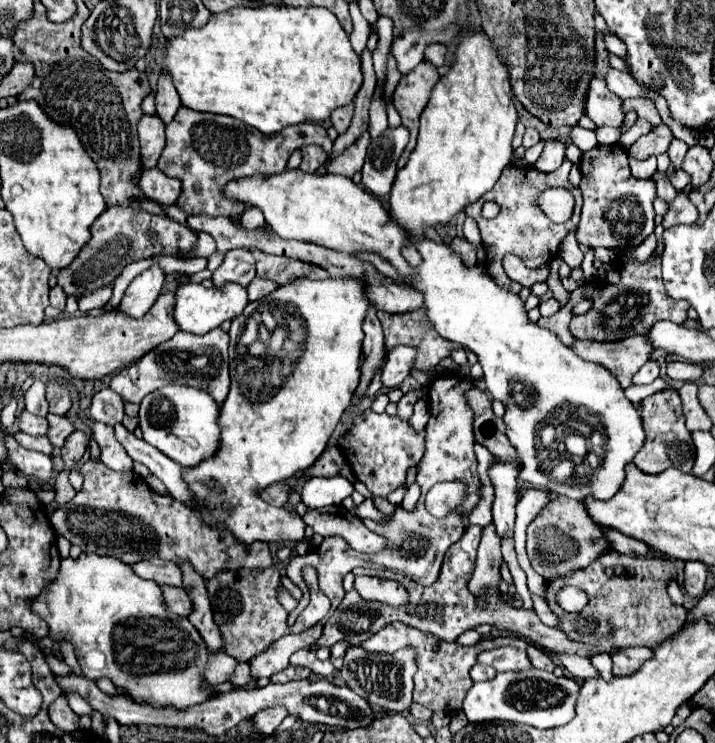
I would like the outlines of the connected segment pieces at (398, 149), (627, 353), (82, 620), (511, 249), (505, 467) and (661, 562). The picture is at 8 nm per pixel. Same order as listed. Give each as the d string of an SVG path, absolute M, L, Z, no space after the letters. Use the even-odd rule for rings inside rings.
M398 125L374 137L368 145L366 163L362 167L362 185L376 197L388 195L396 179L396 161L408 145L408 129Z
M642 335L624 339L624 343L592 343L578 339L572 349L582 359L608 369L620 381L622 389L630 387L630 379L646 361L650 361L654 351L652 341Z
M82 553L78 559L64 559L60 563L56 581L46 587L40 599L32 601L32 609L48 623L50 637L54 641L68 639L76 647L78 659L84 659L88 651L100 651L106 657L106 665L98 673L86 675L88 679L98 681L100 677L108 677L114 685L124 687L128 695L138 703L150 703L154 707L174 705L178 709L186 709L214 695L212 691L200 689L200 685L206 685L202 679L202 669L210 657L204 641L200 639L200 633L188 619L182 619L168 611L162 589L158 589L156 583L140 579L132 567L120 559L94 553Z
M564 159L564 163L552 171L552 173L542 173L538 171L536 167L518 167L518 165L510 165L510 167L504 167L498 183L494 185L492 191L484 193L476 203L470 203L464 211L468 217L472 217L478 227L480 227L480 233L482 233L482 243L486 247L486 269L488 273L492 275L492 279L496 279L498 283L504 283L506 287L512 287L512 291L520 291L522 285L516 285L514 281L508 279L508 275L504 273L502 269L502 259L506 253L514 253L518 255L526 267L540 267L542 263L548 263L556 257L558 249L560 249L560 243L562 239L568 235L568 231L572 227L578 225L580 221L580 209L582 209L582 195L580 195L580 189L578 187L572 187L570 181L568 181L568 175L570 175L570 169L572 169L572 163L568 159ZM546 187L564 187L568 189L572 195L574 195L574 215L566 221L566 223L552 223L536 205L534 205L534 197L544 191ZM486 201L494 201L500 205L500 213L498 217L486 221L482 219L480 215L480 209Z
M494 457L494 463L488 469L488 477L494 485L492 517L494 517L494 525L500 537L510 537L514 529L516 503L520 499L518 475L520 475L520 463L516 459L504 461L504 459Z
M606 551L586 569L568 577L554 577L546 583L546 601L558 617L562 629L572 641L594 647L594 653L610 653L626 647L656 647L682 629L686 609L676 607L668 597L668 583L678 577L676 565L660 557L632 557L618 551ZM574 585L588 595L588 605L580 613L568 613L556 605L558 589Z

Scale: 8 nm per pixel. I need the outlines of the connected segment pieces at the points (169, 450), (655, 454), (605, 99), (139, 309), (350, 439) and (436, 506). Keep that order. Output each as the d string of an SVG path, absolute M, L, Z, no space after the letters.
M168 385L152 391L140 403L140 429L142 437L166 457L182 467L196 467L220 449L218 415L220 405L206 391L196 387Z
M666 387L646 397L640 403L640 415L642 415L642 425L646 431L646 443L636 455L634 465L644 473L660 473L668 467L676 467L682 473L690 473L694 463L694 443L692 443L690 431L684 425L684 413L682 413L678 391L674 387Z
M592 79L588 89L588 103L586 103L586 115L598 125L598 127L616 127L620 129L624 125L624 111L622 111L622 99L616 97L602 79Z
M152 265L150 269L136 275L124 293L120 311L126 315L144 317L150 311L150 307L154 305L154 301L158 299L160 291L164 287L164 279L166 279L166 273L158 265Z
M372 409L356 415L336 445L348 461L354 477L362 481L372 495L380 497L386 497L392 489L400 487L406 481L408 467L420 463L426 451L424 431L414 431L408 421L402 421L400 417L392 417L388 413L378 415Z
M460 481L438 483L426 495L426 509L434 517L446 517L466 499L466 485Z

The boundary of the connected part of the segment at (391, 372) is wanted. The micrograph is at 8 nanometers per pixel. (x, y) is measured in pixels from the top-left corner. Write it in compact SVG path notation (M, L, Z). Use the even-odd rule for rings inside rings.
M396 347L388 353L384 369L382 369L382 385L386 389L394 389L398 387L410 373L412 369L412 361L416 357L416 349L412 347Z

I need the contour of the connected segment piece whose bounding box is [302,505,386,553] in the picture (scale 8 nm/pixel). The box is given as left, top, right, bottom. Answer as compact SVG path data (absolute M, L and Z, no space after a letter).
M342 505L332 507L320 507L320 509L308 509L302 517L306 525L314 529L314 533L320 533L322 537L328 535L340 535L348 541L348 545L362 553L378 553L386 549L386 543L380 535L372 533L360 517L356 517L352 511L344 509Z

